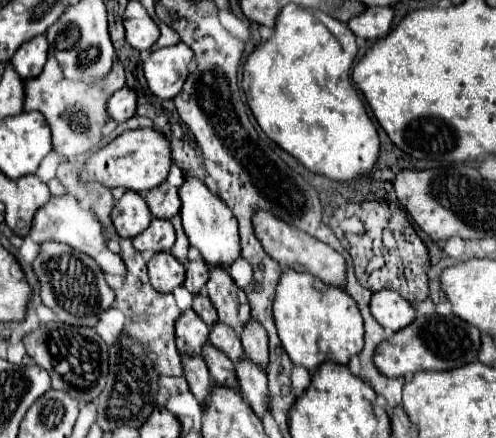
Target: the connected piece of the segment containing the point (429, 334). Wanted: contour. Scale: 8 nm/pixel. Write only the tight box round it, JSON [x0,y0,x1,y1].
[374,315,480,377]

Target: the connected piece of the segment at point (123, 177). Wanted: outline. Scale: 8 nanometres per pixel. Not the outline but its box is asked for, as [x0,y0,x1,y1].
[78,129,172,193]

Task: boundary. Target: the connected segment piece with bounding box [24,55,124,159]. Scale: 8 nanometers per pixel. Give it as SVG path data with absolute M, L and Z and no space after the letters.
M50 55L48 63L44 65L44 71L36 79L26 79L26 99L24 99L24 111L40 111L44 113L50 129L52 129L52 145L56 151L64 153L66 159L74 159L80 153L90 151L98 141L102 139L102 127L108 123L106 103L108 99L124 87L124 67L116 59L112 65L112 73L108 73L100 83L80 83L64 79L60 65Z

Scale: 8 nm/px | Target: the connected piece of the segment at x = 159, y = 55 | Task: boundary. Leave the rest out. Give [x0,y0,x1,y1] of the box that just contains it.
[144,43,192,99]

